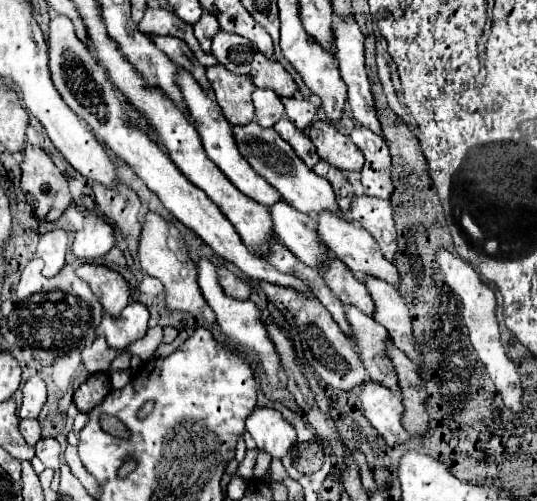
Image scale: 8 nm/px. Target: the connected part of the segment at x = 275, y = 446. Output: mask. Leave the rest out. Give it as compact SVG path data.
M257 406L247 420L247 432L255 438L257 448L261 452L271 454L273 458L283 458L285 454L289 454L289 450L295 444L295 428L291 422L287 422L279 410L275 410L273 406Z

